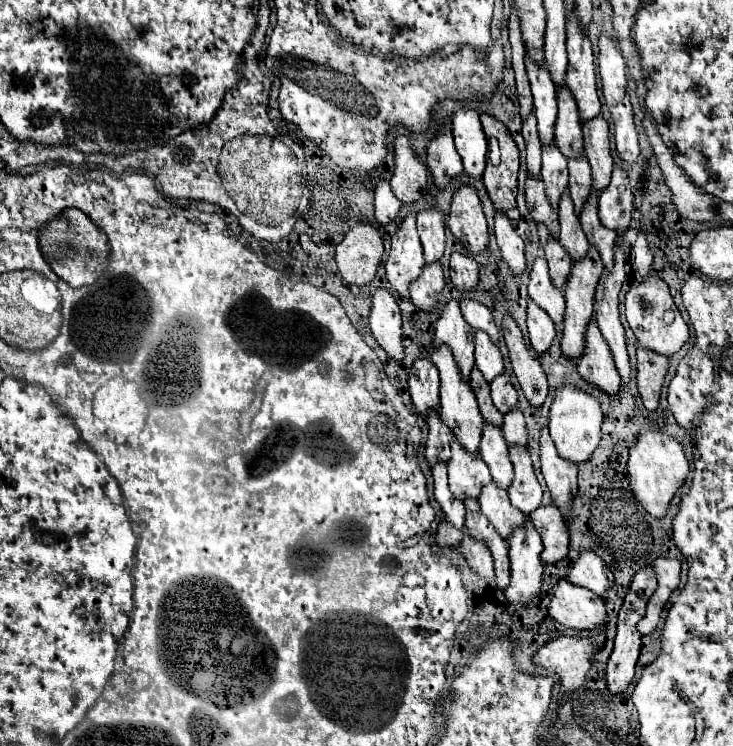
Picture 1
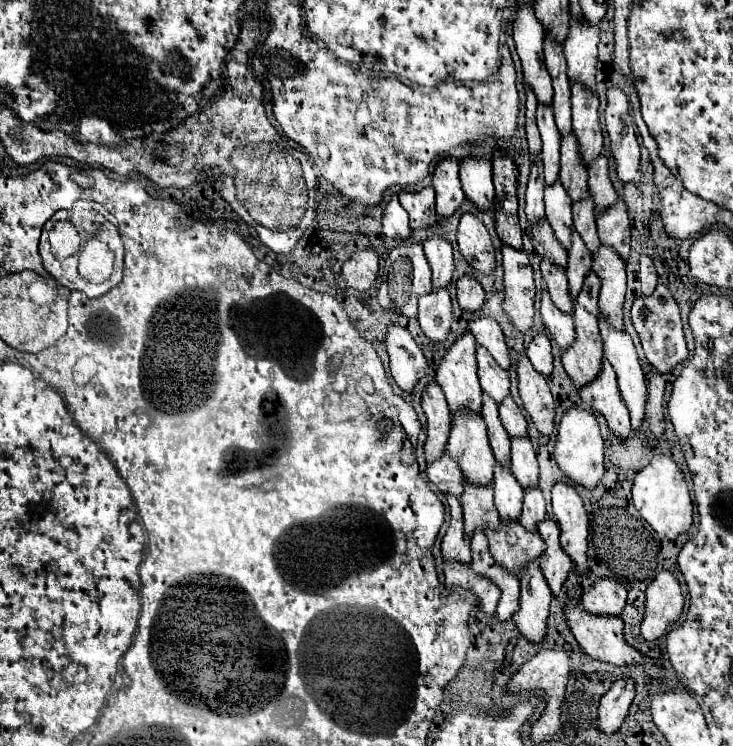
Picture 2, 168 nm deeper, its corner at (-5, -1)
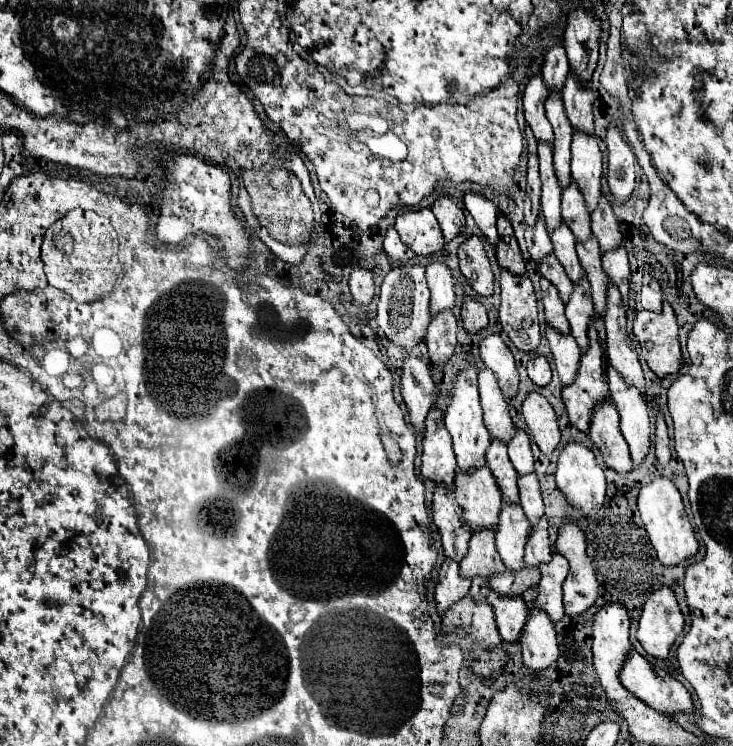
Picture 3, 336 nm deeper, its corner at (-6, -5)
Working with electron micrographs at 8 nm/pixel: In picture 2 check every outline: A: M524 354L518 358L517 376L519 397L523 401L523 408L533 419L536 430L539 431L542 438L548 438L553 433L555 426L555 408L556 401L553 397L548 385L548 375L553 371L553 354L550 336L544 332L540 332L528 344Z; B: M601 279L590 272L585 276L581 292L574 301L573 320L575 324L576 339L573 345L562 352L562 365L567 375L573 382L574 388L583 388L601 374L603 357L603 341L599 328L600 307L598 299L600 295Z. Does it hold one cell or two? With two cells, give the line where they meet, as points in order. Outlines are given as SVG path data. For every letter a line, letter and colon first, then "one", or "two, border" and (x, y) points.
A: two, border (525, 354), (530, 364), (547, 377)
B: one

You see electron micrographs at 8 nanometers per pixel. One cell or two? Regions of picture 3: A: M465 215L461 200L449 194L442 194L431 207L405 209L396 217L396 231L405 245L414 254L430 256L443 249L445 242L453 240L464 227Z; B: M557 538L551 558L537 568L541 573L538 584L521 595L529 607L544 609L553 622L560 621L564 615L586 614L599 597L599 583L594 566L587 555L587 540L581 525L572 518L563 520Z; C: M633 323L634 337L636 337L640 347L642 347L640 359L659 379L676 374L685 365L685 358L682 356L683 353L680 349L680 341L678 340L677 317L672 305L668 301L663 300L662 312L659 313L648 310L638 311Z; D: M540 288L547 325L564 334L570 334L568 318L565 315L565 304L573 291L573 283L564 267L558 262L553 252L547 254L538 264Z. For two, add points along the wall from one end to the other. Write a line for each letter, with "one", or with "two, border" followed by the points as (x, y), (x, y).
A: two, border (431, 207), (430, 210), (439, 224), (445, 241)
B: two, border (553, 550), (559, 552), (568, 564), (568, 572), (562, 583), (562, 605), (565, 614)
C: one
D: two, border (541, 277), (544, 276), (555, 286), (564, 304)

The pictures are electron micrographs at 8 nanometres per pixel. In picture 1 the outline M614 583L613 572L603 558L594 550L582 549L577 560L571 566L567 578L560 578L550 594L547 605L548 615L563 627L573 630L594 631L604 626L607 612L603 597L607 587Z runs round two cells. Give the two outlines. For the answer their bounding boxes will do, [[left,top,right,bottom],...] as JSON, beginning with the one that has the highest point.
[[569,549,614,597],[547,578,607,631]]

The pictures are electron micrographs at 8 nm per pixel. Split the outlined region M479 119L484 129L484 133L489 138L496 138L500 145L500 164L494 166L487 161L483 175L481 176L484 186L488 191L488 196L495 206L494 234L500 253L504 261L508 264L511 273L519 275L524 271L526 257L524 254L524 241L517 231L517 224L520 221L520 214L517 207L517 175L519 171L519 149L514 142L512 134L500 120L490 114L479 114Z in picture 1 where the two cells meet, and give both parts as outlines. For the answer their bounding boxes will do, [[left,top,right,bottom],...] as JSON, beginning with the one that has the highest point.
[[479,114,520,227],[494,209,526,275]]

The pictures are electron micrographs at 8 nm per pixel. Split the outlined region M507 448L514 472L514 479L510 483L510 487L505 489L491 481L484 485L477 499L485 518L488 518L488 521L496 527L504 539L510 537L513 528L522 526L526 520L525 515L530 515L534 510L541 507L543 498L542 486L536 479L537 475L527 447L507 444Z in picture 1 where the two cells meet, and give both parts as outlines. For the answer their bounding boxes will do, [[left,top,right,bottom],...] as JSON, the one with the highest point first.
[[507,444,542,515],[477,481,526,539]]

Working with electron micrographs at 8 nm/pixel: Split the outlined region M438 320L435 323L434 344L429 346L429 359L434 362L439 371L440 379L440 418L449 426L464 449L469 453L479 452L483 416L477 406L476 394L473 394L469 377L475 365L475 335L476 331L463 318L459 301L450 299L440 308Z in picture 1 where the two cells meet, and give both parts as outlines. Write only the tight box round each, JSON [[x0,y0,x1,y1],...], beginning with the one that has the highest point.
[[434,299,476,381],[429,344,483,453]]

